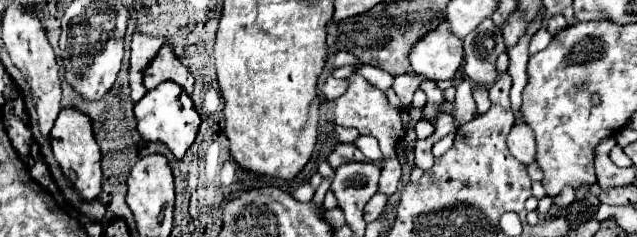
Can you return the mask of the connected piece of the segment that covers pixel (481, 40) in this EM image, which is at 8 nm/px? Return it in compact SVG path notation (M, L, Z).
M479 27L475 33L465 37L465 75L475 81L475 85L491 85L497 81L495 59L507 49L499 29L487 33Z

